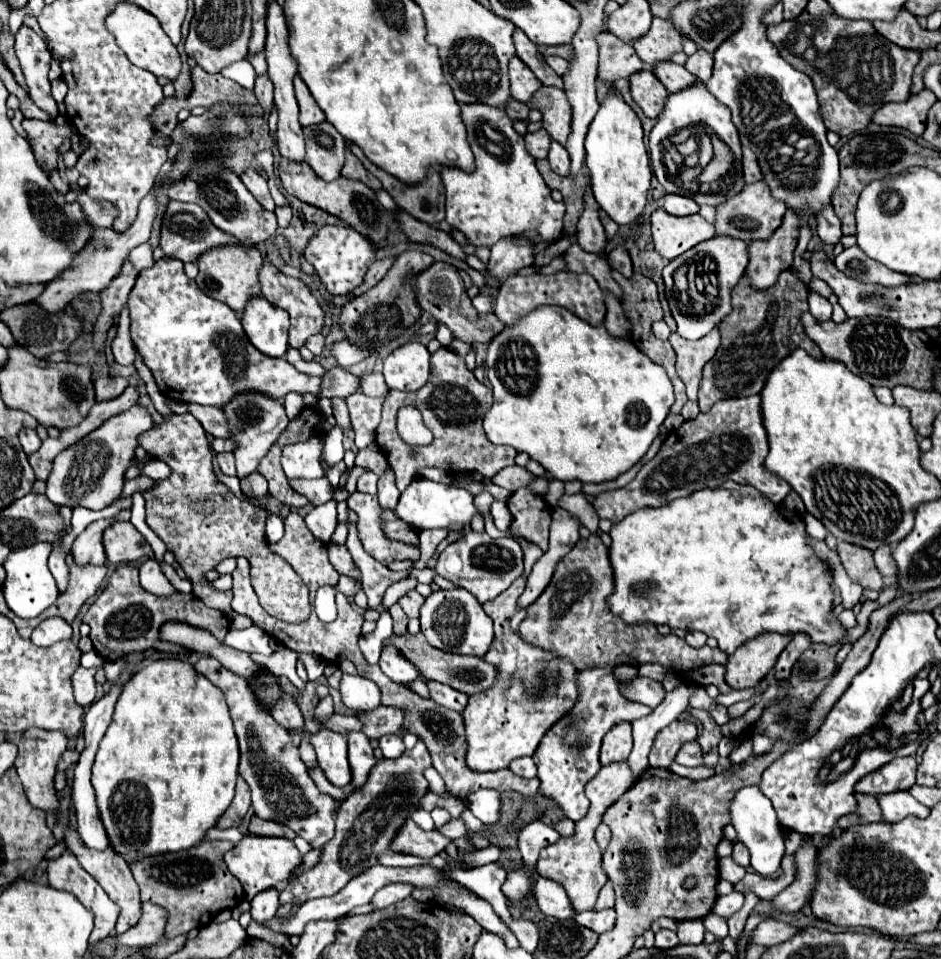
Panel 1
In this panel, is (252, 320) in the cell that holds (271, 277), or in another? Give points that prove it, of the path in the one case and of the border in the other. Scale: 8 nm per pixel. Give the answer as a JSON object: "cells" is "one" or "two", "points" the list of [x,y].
{"cells":"two","points":[[262,294],[265,299],[274,303],[277,307],[281,307],[281,309],[284,309],[289,314],[288,342],[290,346]]}

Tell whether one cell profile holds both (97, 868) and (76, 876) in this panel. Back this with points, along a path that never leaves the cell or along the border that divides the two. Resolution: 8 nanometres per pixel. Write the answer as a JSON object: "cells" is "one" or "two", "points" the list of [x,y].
{"cells":"two","points":[[67,850],[75,855],[81,867],[105,890],[111,901],[114,901],[120,907],[115,927],[116,934]]}

